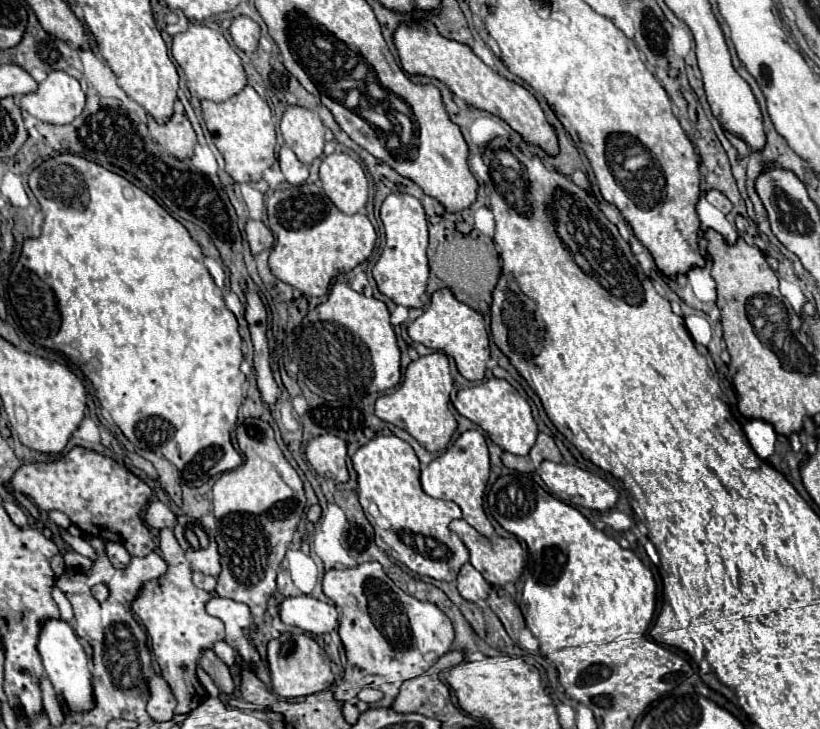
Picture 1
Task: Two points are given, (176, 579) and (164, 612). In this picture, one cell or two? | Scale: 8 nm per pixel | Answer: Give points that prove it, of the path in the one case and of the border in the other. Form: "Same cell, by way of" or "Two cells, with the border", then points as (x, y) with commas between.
Same cell, by way of (166, 581), (165, 605)

